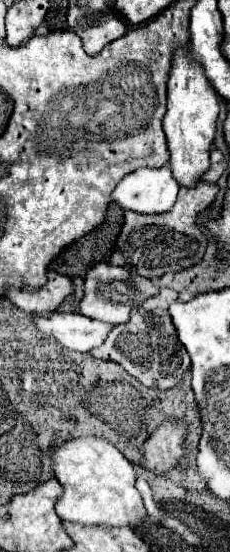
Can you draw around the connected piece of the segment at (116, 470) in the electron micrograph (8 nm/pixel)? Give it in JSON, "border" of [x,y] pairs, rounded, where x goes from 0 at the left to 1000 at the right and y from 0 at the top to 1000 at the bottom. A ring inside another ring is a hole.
{"border":[[[343,792],[248,810],[230,832],[239,864],[283,886],[239,915],[239,926],[274,944],[596,958],[639,940],[622,900],[587,882],[587,842],[483,803],[422,792]]]}

